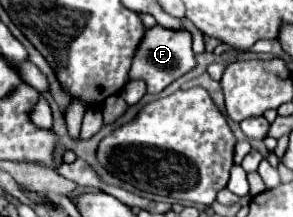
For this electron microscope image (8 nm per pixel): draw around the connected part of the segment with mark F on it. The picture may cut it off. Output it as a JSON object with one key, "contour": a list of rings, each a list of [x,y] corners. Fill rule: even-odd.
{"contour":[[[156,25],[154,29],[146,31],[146,37],[142,39],[136,51],[130,77],[142,79],[148,85],[148,93],[160,93],[162,89],[166,89],[166,85],[170,85],[172,81],[194,69],[194,65],[196,65],[196,57],[192,51],[192,35],[188,31],[168,31]]]}

